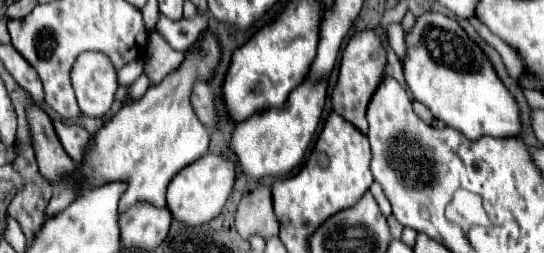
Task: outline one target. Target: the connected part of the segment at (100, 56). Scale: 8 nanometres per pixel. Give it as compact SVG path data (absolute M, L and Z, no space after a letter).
M82 52L70 72L80 110L86 116L104 116L116 96L118 76L104 52Z

